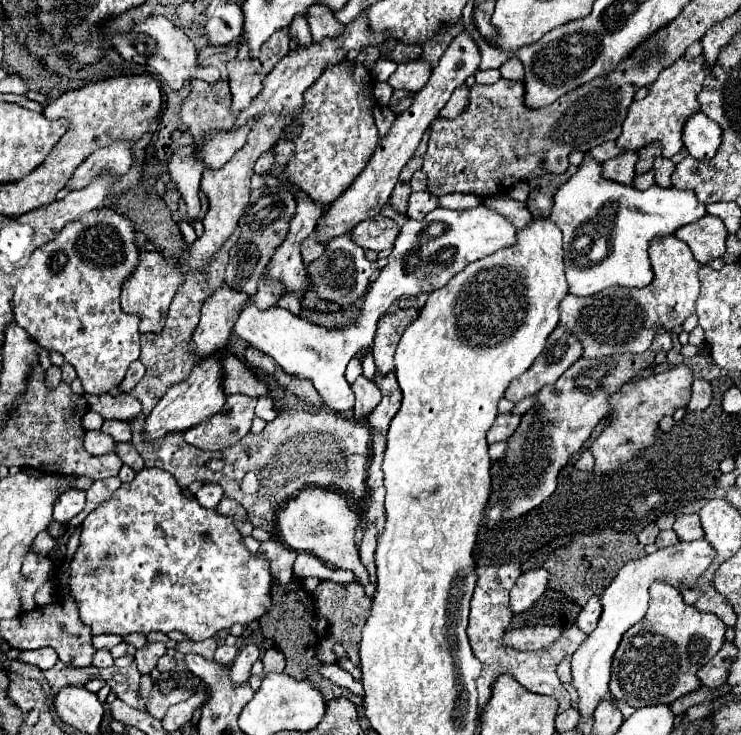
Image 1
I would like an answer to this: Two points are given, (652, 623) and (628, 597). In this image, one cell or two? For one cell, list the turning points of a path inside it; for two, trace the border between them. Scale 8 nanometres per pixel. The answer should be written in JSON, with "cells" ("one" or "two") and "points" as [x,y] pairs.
{"cells":"two","points":[[613,661],[613,656],[621,643],[623,634],[631,626],[641,622],[647,613],[651,584],[655,580],[663,579],[674,587],[680,588]]}

